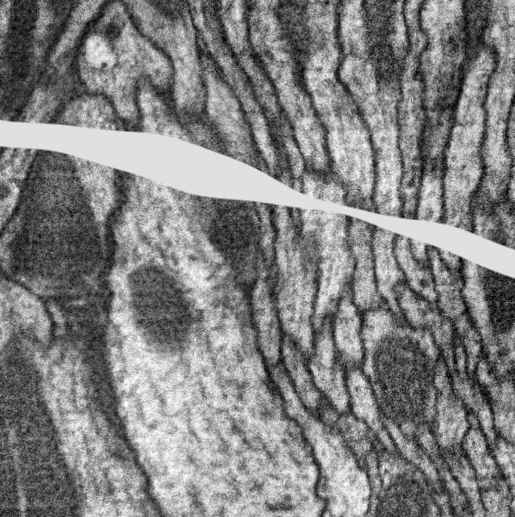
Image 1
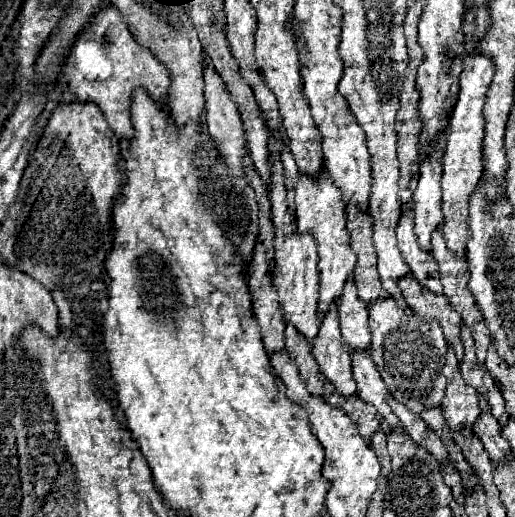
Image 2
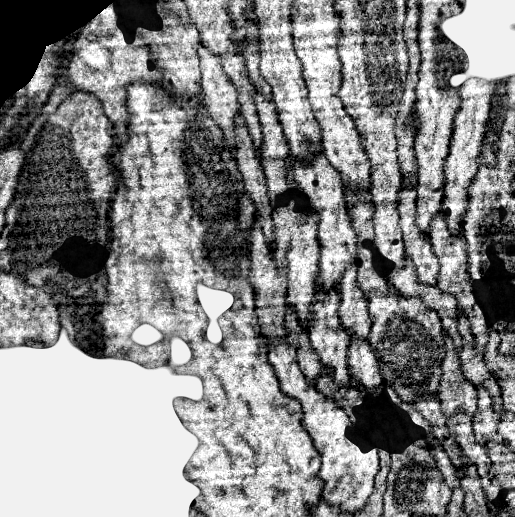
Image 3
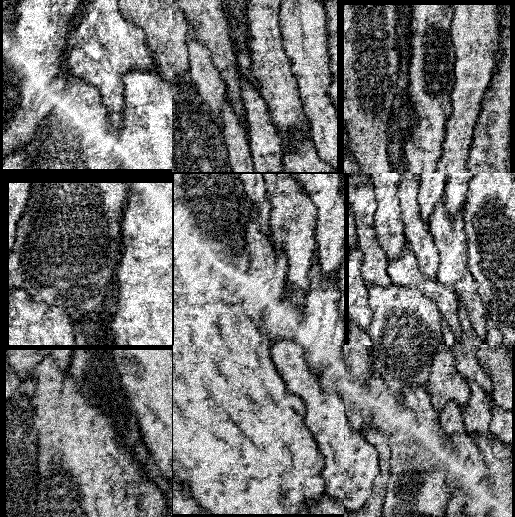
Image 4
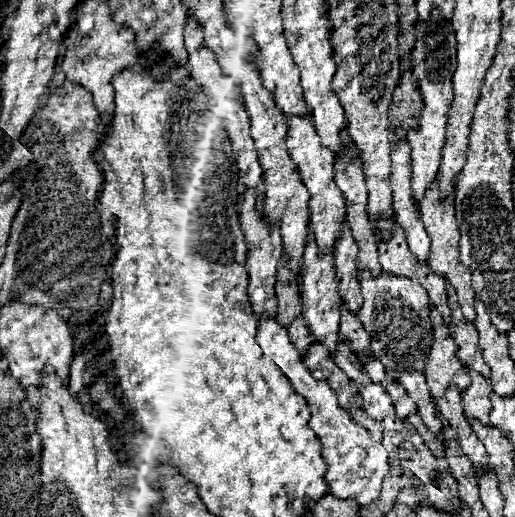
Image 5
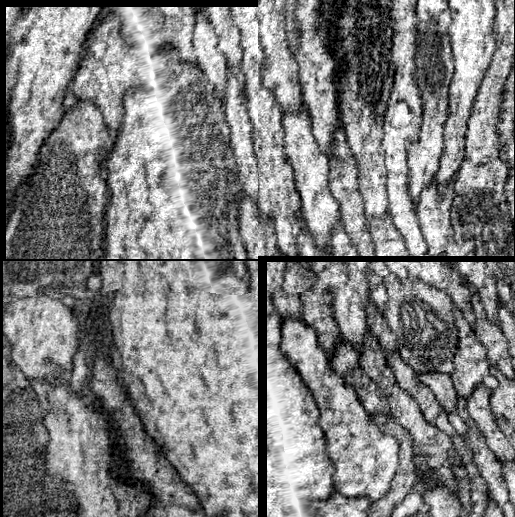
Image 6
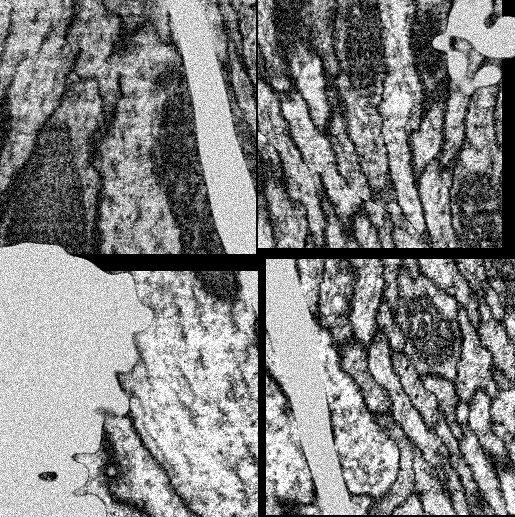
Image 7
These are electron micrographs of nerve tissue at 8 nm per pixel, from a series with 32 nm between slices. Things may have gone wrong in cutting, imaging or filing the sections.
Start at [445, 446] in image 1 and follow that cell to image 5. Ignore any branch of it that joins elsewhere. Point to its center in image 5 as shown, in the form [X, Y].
[443, 371]

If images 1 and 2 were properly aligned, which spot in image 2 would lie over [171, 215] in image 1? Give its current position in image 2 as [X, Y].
[176, 195]

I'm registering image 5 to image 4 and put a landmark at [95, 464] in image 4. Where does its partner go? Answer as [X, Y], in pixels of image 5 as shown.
[94, 469]

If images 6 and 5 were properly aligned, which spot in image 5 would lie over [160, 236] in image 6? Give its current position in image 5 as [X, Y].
[155, 223]

